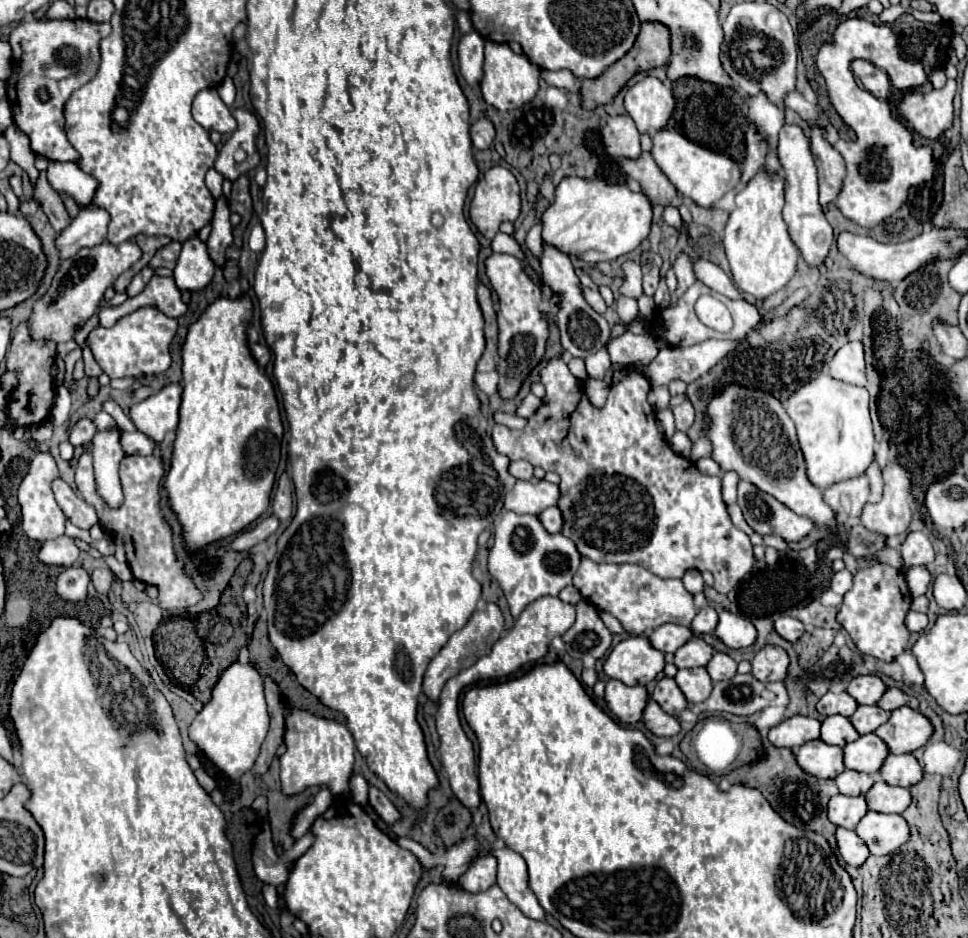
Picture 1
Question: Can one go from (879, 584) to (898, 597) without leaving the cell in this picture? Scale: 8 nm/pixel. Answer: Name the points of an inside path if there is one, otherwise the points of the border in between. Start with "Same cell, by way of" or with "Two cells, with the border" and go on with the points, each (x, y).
Same cell, by way of (889, 588)

